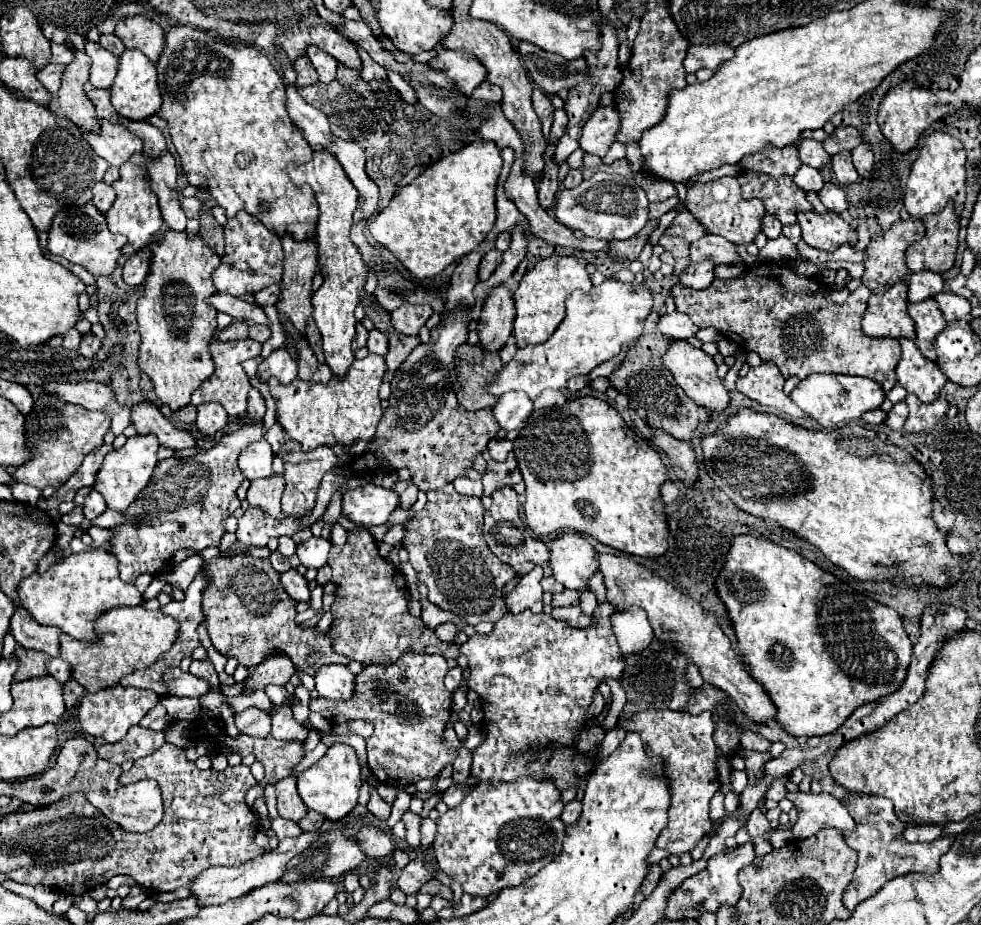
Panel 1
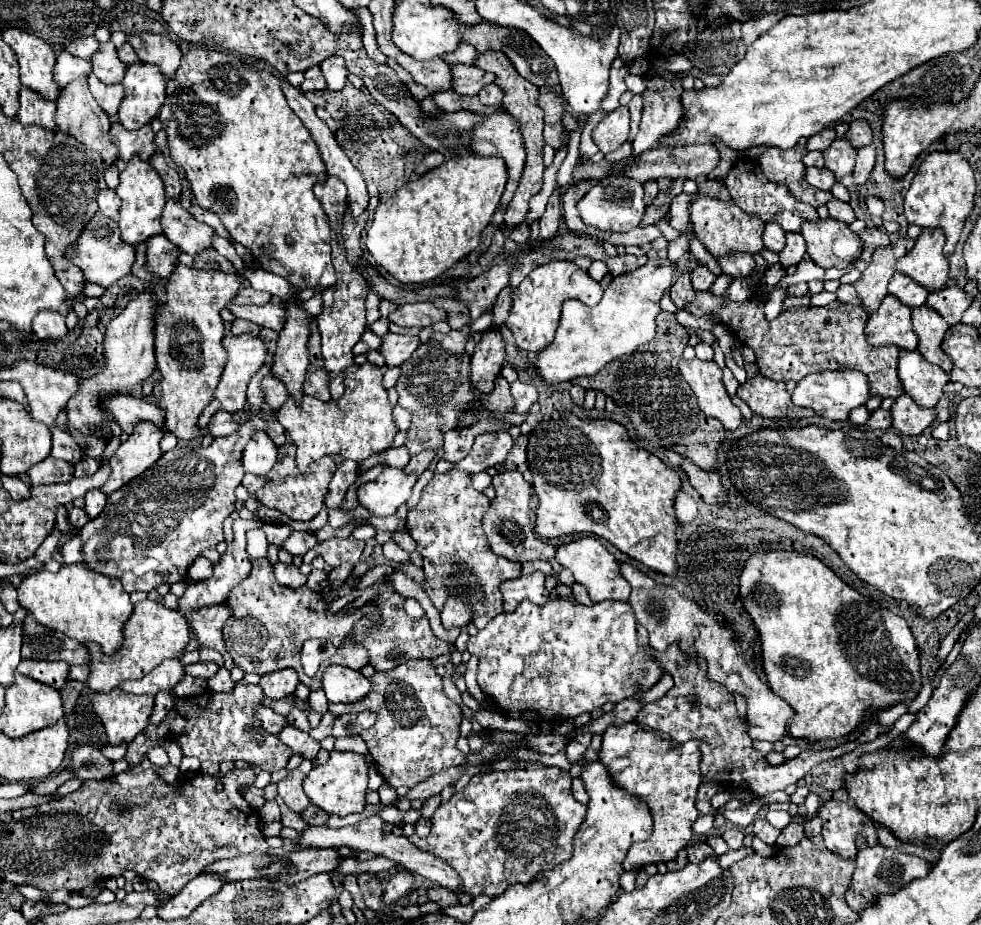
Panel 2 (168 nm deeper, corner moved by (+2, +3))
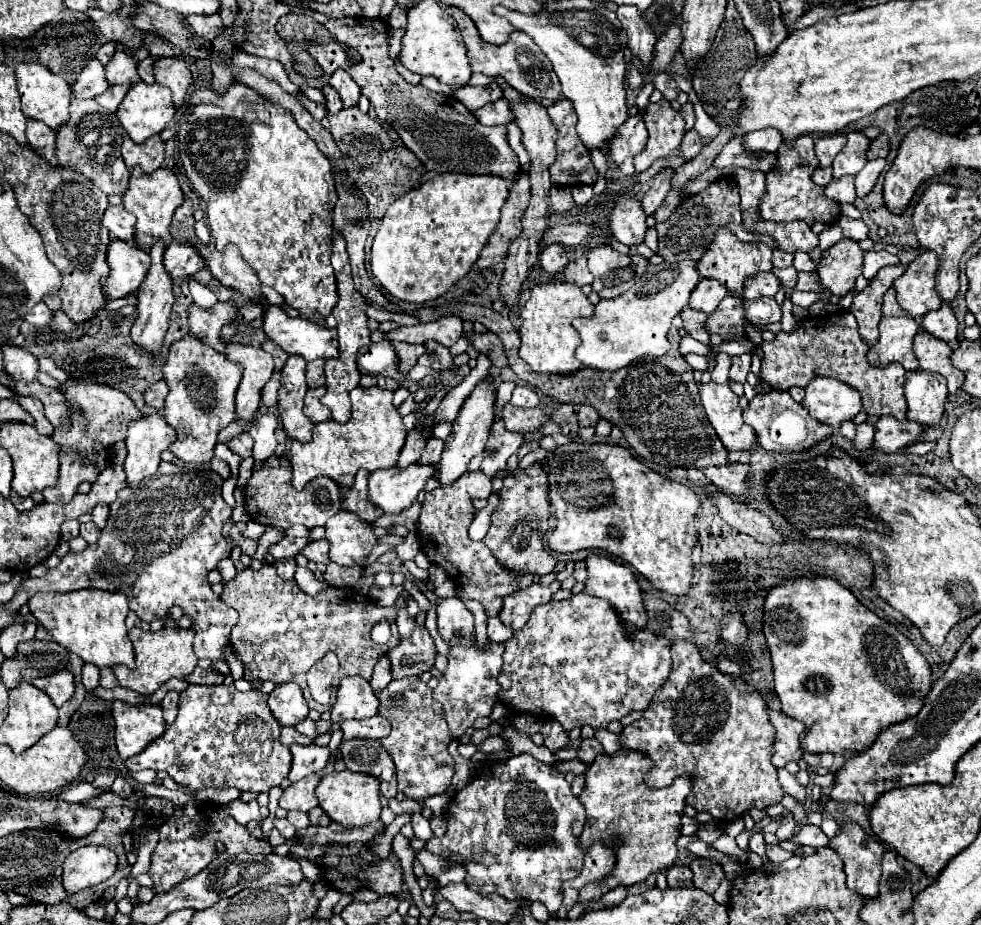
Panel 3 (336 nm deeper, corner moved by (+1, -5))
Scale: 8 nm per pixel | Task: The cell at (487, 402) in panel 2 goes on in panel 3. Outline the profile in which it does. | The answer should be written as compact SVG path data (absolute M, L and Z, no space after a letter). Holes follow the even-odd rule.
M505 404L501 408L501 420L509 432L533 432L543 422L547 422L547 416L541 414L541 408L517 408L513 404Z

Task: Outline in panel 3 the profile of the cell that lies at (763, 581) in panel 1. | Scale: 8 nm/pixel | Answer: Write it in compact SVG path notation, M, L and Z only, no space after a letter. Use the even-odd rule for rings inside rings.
M829 576L779 578L763 602L763 634L773 660L781 710L805 724L805 752L837 754L869 748L881 728L915 716L933 684L931 668L915 644Z

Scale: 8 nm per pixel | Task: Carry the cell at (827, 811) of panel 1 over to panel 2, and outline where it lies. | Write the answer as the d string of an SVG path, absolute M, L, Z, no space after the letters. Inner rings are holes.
M830 800L824 804L818 816L824 822L822 836L824 836L826 848L842 856L844 860L856 860L856 854L858 854L856 838L858 836L862 836L866 844L870 846L878 844L874 822L866 818L864 812L852 804L848 806L846 802Z

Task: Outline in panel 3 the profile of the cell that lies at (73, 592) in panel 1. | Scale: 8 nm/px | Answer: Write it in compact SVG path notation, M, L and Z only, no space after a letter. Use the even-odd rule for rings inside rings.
M87 588L59 594L37 594L27 604L31 614L55 638L55 642L81 656L83 662L91 662L99 668L115 664L125 664L129 668L135 666L133 644L125 628L125 618L129 614L127 596Z

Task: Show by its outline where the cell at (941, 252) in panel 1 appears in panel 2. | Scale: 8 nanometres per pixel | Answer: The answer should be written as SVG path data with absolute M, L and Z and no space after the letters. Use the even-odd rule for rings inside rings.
M924 228L914 248L896 262L896 272L910 276L926 290L940 290L948 282L948 258L942 254L944 234L940 228Z

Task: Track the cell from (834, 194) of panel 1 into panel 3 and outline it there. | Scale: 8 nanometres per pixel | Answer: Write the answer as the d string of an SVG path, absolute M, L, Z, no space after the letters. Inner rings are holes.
M841 216L837 224L843 228L845 238L851 238L851 240L861 240L861 238L867 238L869 234L869 228L863 224L863 220L851 220L847 216Z

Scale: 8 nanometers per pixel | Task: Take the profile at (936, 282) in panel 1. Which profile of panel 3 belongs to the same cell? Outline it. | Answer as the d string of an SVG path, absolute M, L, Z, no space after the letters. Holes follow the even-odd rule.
M891 288L883 298L883 316L907 316L895 298L895 288Z

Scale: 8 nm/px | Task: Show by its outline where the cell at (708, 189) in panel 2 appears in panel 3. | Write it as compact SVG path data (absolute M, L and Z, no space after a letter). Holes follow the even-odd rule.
M719 178L711 182L703 192L697 192L689 198L685 198L675 212L669 216L667 222L657 224L655 230L659 234L659 254L667 262L679 262L679 260L699 260L703 252L707 250L707 244L711 244L713 234L719 226L727 226L733 234L737 234L743 242L765 242L771 248L777 248L777 244L769 236L751 234L743 228L741 216L739 216L739 190L735 188L735 180L731 178Z

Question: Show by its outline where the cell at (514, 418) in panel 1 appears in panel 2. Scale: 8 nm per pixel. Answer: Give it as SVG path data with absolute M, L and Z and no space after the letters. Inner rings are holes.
M516 380L512 384L512 396L514 396L514 410L516 412L528 412L528 408L536 402L538 392L532 384L524 384L524 382Z

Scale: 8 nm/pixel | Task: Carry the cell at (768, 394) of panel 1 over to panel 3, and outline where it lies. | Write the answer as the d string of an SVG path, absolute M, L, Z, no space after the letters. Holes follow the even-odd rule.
M783 390L757 394L743 410L743 420L757 432L759 444L771 452L799 452L831 434L831 428L827 428L827 424L821 424L819 420L811 418L811 414L799 402L795 402L789 392Z

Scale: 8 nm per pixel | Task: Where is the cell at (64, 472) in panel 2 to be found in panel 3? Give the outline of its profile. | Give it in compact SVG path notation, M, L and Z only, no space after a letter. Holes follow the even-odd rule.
M71 380L71 384L63 384L63 394L67 396L67 402L71 404L71 424L63 426L63 428L55 428L53 432L53 442L57 442L61 446L59 452L59 480L55 486L45 488L43 496L45 502L57 502L57 504L67 504L71 502L73 494L77 492L77 486L87 480L93 482L93 476L97 472L85 472L85 464L79 464L81 458L91 456L91 448L95 452L103 452L107 448L111 448L115 442L125 440L127 438L127 426L133 420L141 418L141 412L137 410L137 406L131 402L131 398L115 388L107 388L101 384L91 384L91 382L77 382Z

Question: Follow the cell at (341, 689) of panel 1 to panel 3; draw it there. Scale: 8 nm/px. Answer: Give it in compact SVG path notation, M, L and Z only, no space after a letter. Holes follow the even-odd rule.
M347 676L339 682L337 700L331 706L331 722L371 718L377 714L377 708L379 700L369 682L361 676Z

